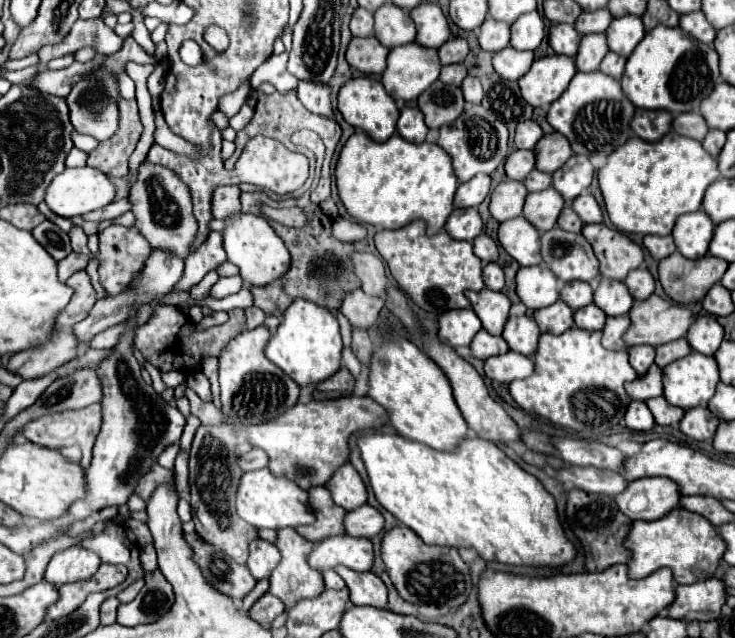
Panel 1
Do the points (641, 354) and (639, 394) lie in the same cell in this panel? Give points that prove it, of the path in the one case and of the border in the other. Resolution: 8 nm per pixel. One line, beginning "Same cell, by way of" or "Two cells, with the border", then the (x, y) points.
Two cells, with the border (638, 376), (647, 373), (649, 367), (651, 367), (651, 365), (654, 364)

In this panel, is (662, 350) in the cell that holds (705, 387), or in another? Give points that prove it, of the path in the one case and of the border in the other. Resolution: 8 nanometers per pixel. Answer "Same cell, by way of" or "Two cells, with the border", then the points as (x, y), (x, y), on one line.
Two cells, with the border (663, 370), (669, 363), (689, 355), (692, 350)

